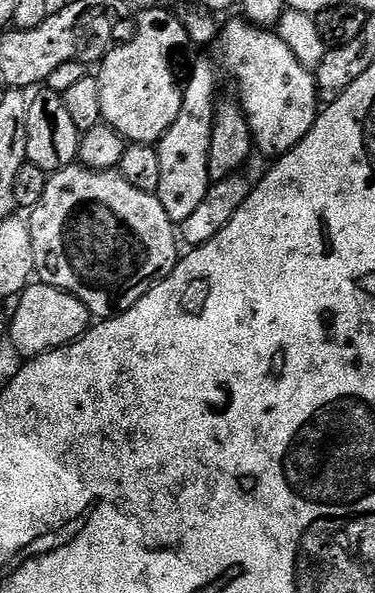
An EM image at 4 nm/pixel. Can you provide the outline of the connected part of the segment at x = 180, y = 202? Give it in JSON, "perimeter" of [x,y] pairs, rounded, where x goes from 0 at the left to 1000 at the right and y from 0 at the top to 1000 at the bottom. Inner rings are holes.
{"perimeter":[[[541,105],[509,125],[499,145],[483,152],[483,189],[472,202],[435,226],[419,241],[419,251],[429,263],[429,310],[419,322],[419,332],[429,351],[451,364],[451,371],[483,378],[504,371],[504,364],[523,354],[525,344],[547,337],[552,315],[563,312],[557,283],[557,236],[568,216],[568,196],[573,194],[573,118],[557,106]]]}

